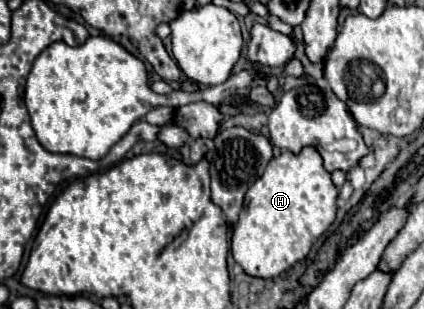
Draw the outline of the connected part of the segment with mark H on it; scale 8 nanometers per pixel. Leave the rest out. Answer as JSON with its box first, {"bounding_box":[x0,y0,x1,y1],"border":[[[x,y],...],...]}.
{"bounding_box":[231,146,337,278],"border":[[[305,146],[299,154],[289,150],[275,156],[263,176],[247,190],[245,204],[231,236],[235,262],[257,278],[275,278],[295,262],[303,260],[337,216],[337,194],[331,174],[323,168],[323,158],[315,146]]]}

